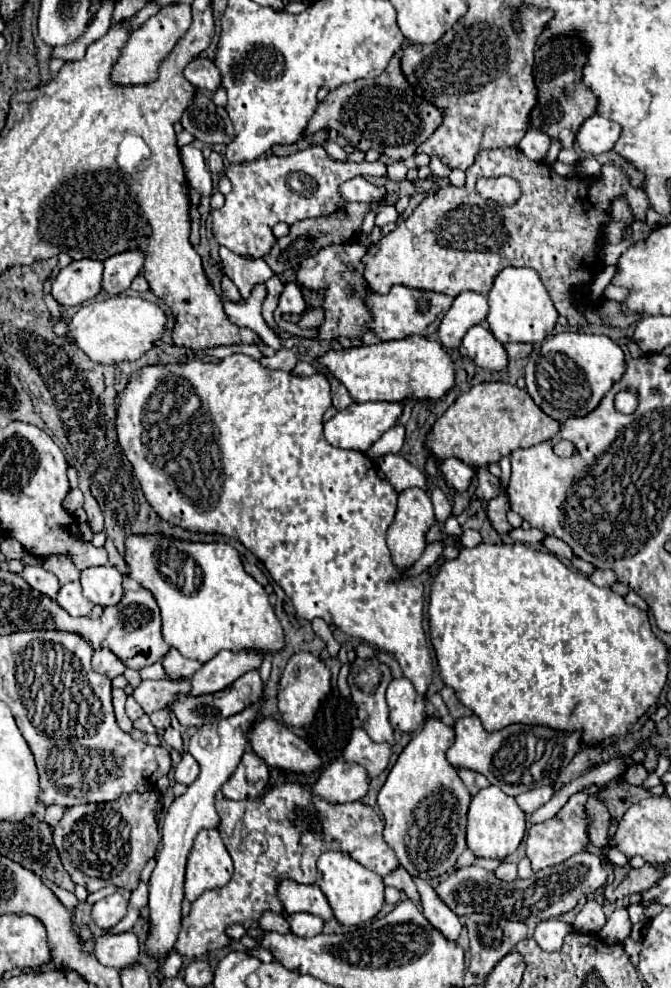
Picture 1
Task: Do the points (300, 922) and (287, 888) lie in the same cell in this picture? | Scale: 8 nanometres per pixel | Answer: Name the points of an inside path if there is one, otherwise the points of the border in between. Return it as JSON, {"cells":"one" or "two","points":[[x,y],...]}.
{"cells":"two","points":[[287,915],[292,915],[293,913],[312,913],[313,915],[318,915],[319,917],[321,917],[321,919],[324,919],[326,922]]}

